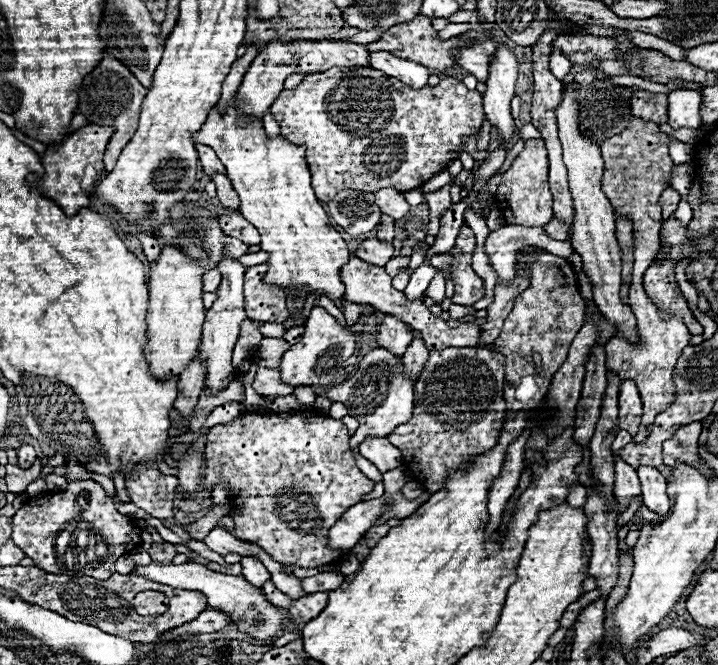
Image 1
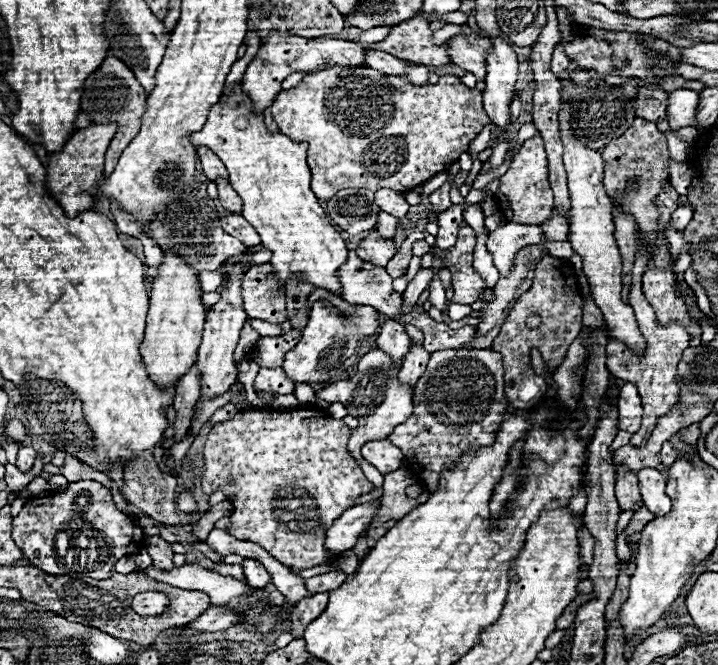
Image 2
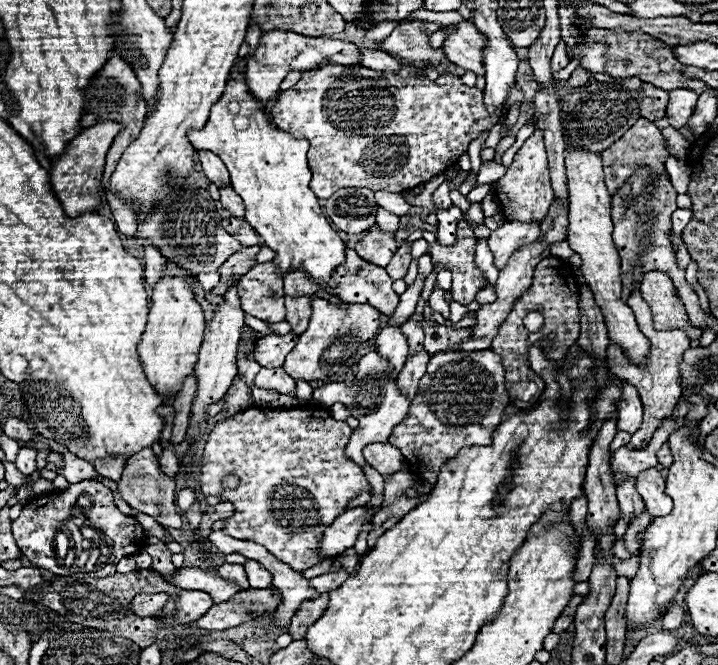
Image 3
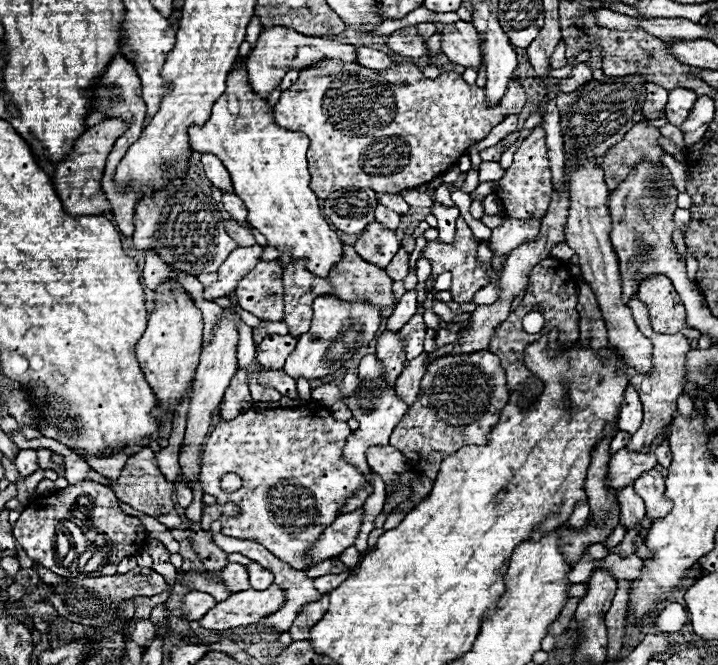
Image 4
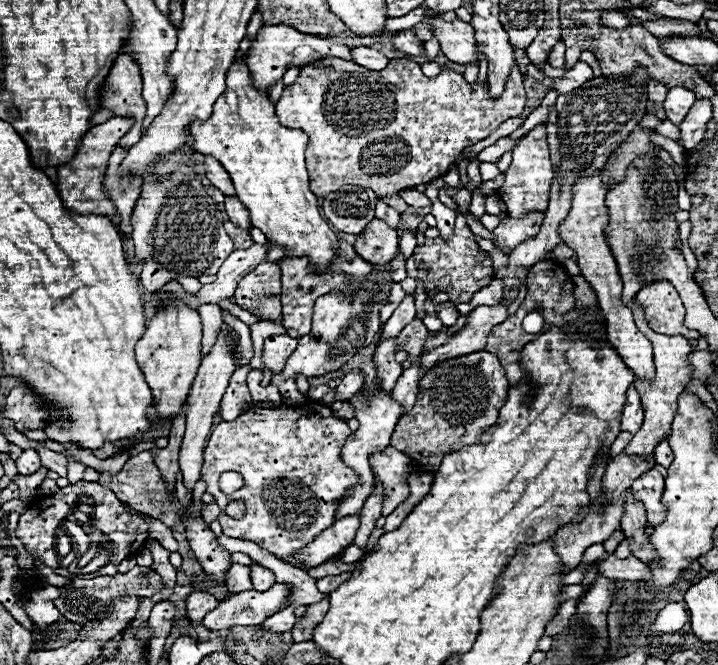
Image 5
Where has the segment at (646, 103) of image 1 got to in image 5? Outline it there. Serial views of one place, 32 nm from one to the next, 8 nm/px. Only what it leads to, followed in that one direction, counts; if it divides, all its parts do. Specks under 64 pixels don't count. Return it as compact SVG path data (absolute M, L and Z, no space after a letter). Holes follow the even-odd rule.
M650 80L650 84L648 84L648 102L650 102L650 104L654 104L654 102L662 104L662 100L666 98L666 90L668 90L668 88L666 88L662 82Z

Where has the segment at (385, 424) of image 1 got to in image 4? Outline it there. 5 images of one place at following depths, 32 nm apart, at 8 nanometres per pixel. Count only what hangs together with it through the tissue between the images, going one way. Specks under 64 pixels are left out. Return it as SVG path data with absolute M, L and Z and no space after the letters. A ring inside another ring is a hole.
M368 354L368 356L362 358L360 368L358 368L358 376L360 376L360 380L362 380L362 382L360 382L360 388L358 388L352 396L348 396L348 398L342 398L340 388L338 388L338 386L332 386L332 384L322 384L322 386L318 386L318 388L312 388L312 400L318 400L318 402L324 404L324 406L332 406L334 402L342 400L344 404L350 406L354 418L360 422L360 428L352 432L352 436L348 438L348 442L346 442L342 454L344 454L344 460L346 460L348 464L352 464L354 468L358 468L358 470L362 472L364 480L366 480L366 486L358 488L358 490L346 500L346 504L342 506L340 514L348 514L348 512L354 512L354 510L362 508L364 502L366 502L366 498L372 494L370 466L368 466L368 462L366 462L366 448L388 444L388 438L390 438L394 426L400 422L400 418L402 418L402 416L406 414L406 410L408 410L408 406L406 406L402 400L396 398L394 388L386 388L384 380L382 380L382 376L380 376L380 362L376 360L374 354Z

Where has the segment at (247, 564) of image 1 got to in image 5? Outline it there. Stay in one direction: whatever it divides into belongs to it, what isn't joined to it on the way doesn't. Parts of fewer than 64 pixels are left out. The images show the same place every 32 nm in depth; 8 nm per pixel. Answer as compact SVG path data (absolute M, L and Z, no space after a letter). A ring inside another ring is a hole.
M252 566L252 584L254 584L254 590L266 592L272 584L276 584L276 576L268 568Z

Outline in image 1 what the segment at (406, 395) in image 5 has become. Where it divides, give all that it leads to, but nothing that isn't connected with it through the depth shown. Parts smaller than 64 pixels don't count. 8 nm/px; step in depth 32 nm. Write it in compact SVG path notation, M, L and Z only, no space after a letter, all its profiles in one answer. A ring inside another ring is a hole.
M412 340L412 344L408 346L406 354L402 356L402 364L404 364L404 370L402 370L402 376L410 378L410 380L418 380L418 376L422 374L424 366L426 366L426 360L428 360L428 350L424 346L422 340Z

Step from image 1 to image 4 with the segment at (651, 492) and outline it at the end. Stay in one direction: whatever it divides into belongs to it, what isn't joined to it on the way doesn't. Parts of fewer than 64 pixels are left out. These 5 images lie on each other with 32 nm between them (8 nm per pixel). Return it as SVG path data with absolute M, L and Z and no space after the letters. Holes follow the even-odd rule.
M648 470L634 480L634 492L644 500L646 514L652 522L670 512L670 502L664 500L664 476L658 470Z

